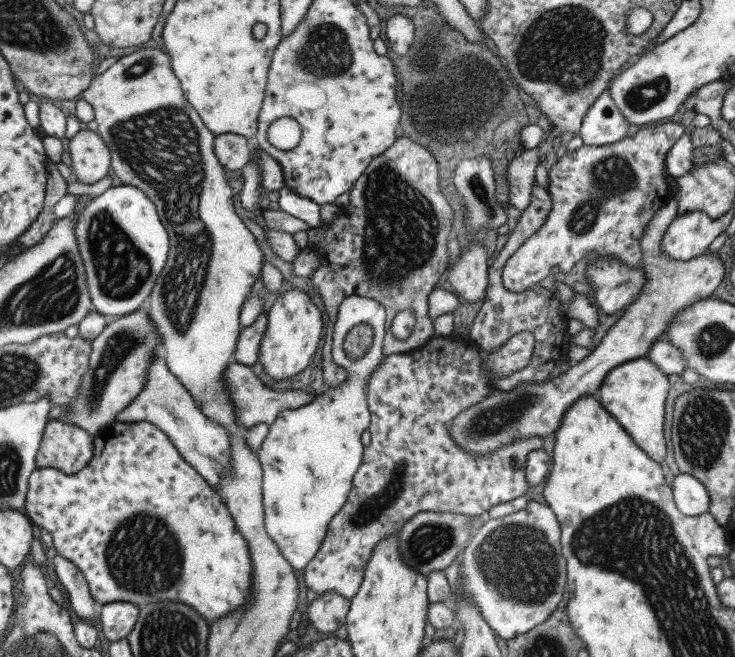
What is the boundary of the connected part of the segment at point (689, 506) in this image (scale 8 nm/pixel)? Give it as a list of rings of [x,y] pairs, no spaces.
[[[677,472],[675,476],[669,476],[668,482],[673,501],[681,514],[697,518],[698,515],[708,512],[709,493],[701,481],[690,474]]]

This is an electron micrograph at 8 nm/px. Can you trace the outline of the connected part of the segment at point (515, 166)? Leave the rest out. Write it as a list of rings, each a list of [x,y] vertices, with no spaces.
[[[535,148],[515,154],[508,165],[508,204],[519,212],[529,203],[530,192],[534,185],[534,170],[538,164],[538,153]]]

